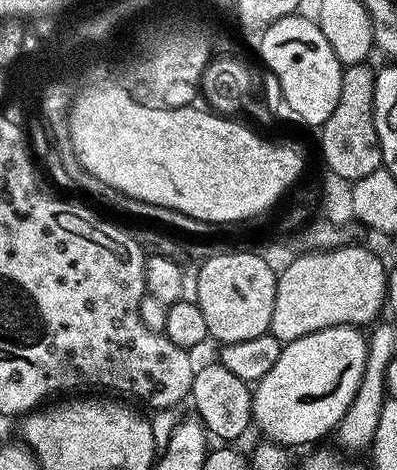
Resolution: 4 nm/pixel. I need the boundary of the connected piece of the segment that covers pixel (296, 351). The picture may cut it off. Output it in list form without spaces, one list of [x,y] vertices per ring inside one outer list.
[[[331,326],[330,328],[322,328],[318,332],[310,332],[306,336],[302,336],[293,342],[283,343],[283,350],[275,361],[274,366],[270,368],[259,381],[255,383],[252,393],[252,419],[255,429],[256,426],[261,430],[263,437],[269,442],[278,442],[281,446],[295,448],[295,446],[304,446],[307,442],[314,442],[318,438],[324,438],[333,433],[340,421],[346,416],[346,412],[352,407],[352,402],[356,399],[356,394],[360,390],[360,381],[364,375],[364,367],[368,365],[368,338],[363,329],[355,326]]]

